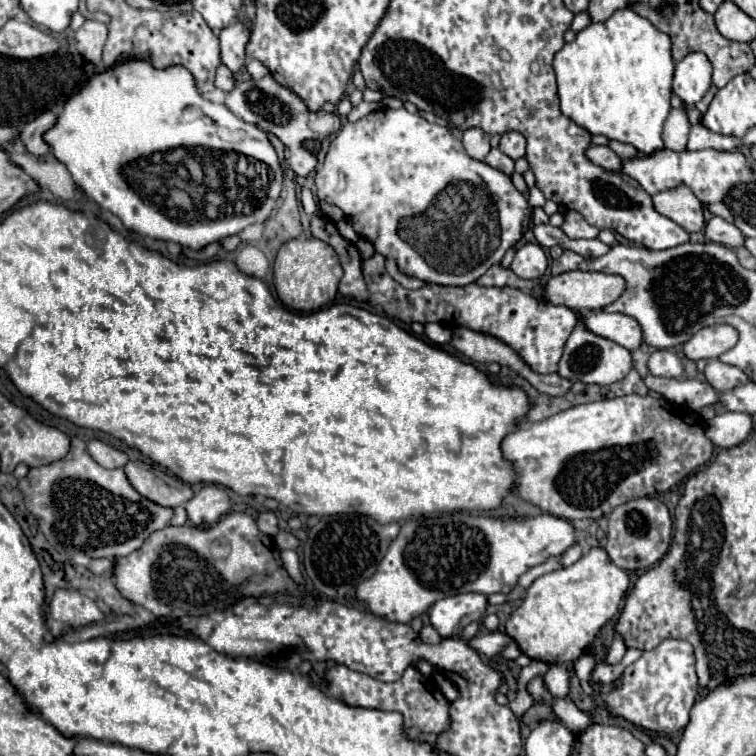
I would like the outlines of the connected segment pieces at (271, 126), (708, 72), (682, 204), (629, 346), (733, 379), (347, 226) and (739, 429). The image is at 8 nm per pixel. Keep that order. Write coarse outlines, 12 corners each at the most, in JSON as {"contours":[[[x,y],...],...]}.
{"contours":[[[270,74],[236,84],[224,104],[290,148],[296,176],[316,168],[302,142],[340,130]],[[702,52],[676,64],[674,94],[694,106],[712,84]],[[690,188],[658,192],[654,208],[686,232],[704,230],[700,200]],[[582,312],[580,322],[596,336],[626,350],[642,344],[632,316]],[[710,360],[704,376],[718,390],[748,382],[740,368]],[[344,219],[336,223],[340,234],[348,241],[357,243],[360,236]],[[720,412],[706,424],[716,448],[750,436],[750,414]]]}

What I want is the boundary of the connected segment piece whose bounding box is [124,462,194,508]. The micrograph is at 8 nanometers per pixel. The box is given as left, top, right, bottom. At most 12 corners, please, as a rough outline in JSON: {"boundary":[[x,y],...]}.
{"boundary":[[144,462],[124,468],[130,484],[162,506],[182,506],[194,492]]}

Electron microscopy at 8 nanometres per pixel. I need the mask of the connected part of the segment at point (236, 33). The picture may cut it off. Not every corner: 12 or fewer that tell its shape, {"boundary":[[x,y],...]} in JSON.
{"boundary":[[234,22],[220,32],[222,62],[238,72],[246,62],[250,26]]}

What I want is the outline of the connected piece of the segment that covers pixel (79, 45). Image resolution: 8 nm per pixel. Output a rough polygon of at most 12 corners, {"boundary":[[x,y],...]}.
{"boundary":[[86,20],[76,30],[76,50],[102,66],[106,24]]}

